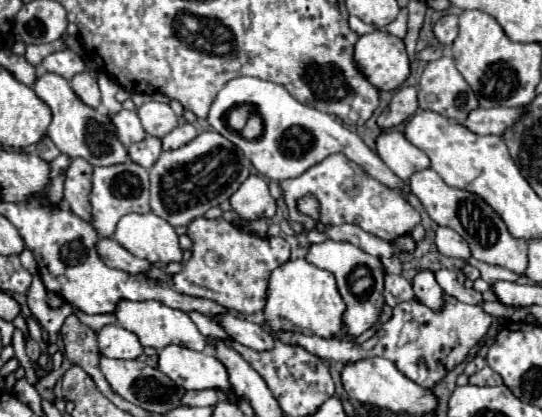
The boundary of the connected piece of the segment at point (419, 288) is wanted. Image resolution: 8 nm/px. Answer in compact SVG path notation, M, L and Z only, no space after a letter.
M420 269L414 279L412 279L412 287L416 297L428 305L430 309L440 309L442 307L442 289L434 277L434 271L428 269Z

